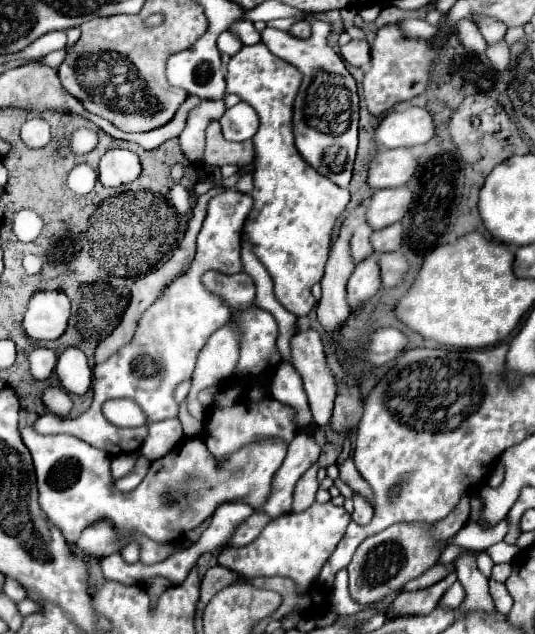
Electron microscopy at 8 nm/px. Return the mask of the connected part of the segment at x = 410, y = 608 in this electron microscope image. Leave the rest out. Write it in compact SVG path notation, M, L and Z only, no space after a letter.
M449 574L447 578L443 578L441 582L429 586L429 588L421 588L421 590L403 590L397 600L391 604L387 616L393 618L393 616L399 616L399 614L429 614L437 604L439 600L443 598L443 594L451 588L451 584L457 580L455 574Z

